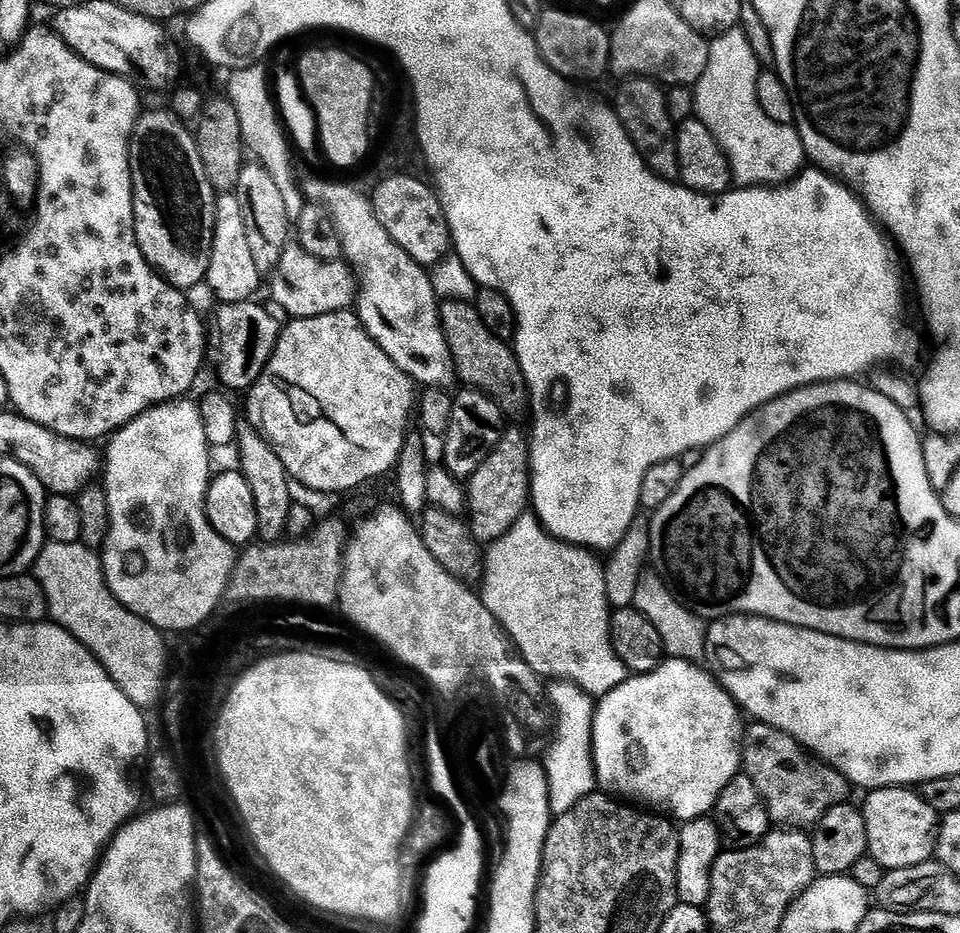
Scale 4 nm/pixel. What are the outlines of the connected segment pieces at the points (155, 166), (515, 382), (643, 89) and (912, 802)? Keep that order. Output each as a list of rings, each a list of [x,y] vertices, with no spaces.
[[[186,155],[130,157],[134,230],[138,246],[148,265],[168,283],[181,290],[196,288],[208,279],[212,231],[216,225],[216,198],[202,170],[202,158],[189,160]]]
[[[444,300],[440,304],[440,325],[450,346],[457,377],[464,380],[467,387],[485,392],[491,400],[498,402],[509,421],[520,422],[516,420],[523,416],[525,419],[530,412],[530,397],[528,383],[520,368],[520,359],[505,341],[486,330],[486,322],[482,322],[475,303],[467,300]]]
[[[632,78],[621,84],[624,85],[617,90],[616,104],[614,103],[616,117],[624,123],[625,130],[636,144],[638,154],[642,154],[648,169],[663,180],[675,181],[679,177],[678,150],[673,139],[673,113],[665,89],[652,78]]]
[[[911,787],[873,788],[862,803],[868,855],[872,856],[886,870],[918,866],[933,859],[938,835],[938,813],[919,791]]]

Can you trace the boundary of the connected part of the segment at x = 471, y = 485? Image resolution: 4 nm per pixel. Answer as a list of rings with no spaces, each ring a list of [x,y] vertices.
[[[512,426],[500,433],[500,441],[492,445],[492,452],[466,481],[467,511],[472,511],[470,535],[481,545],[488,546],[502,539],[529,511],[532,495],[532,449],[527,435]]]

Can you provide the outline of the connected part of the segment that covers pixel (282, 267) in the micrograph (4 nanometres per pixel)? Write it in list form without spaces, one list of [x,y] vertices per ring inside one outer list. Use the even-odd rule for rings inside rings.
[[[289,242],[286,246],[278,266],[273,268],[270,273],[270,279],[272,279],[273,302],[282,311],[289,312],[287,314],[289,317],[297,320],[314,318],[331,312],[342,312],[351,309],[358,300],[358,280],[354,275],[353,269],[347,263],[340,260],[319,260],[314,258],[310,254],[306,254],[306,250],[302,250],[302,246],[295,242]]]

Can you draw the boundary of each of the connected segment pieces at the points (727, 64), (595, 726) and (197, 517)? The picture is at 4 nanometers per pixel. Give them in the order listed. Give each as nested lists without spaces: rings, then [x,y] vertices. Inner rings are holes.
[[[741,27],[728,28],[711,39],[708,48],[706,70],[700,83],[695,85],[690,101],[694,116],[701,120],[710,134],[717,140],[718,146],[730,163],[733,181],[739,187],[779,186],[795,179],[806,162],[801,136],[791,124],[775,120],[760,104],[758,76],[760,68],[756,52]]]
[[[665,658],[661,660],[660,665],[657,666],[654,670],[650,670],[649,672],[641,672],[639,674],[629,675],[628,680],[626,682],[622,682],[622,686],[618,686],[614,690],[610,690],[602,697],[599,697],[598,703],[594,708],[594,715],[592,718],[592,763],[596,766],[596,778],[599,784],[599,787],[603,789],[603,791],[609,794],[615,794],[620,798],[627,798],[632,802],[640,802],[636,800],[645,800],[646,803],[652,804],[656,803],[658,807],[657,809],[664,810],[664,807],[673,808],[676,812],[688,812],[693,808],[695,815],[697,817],[707,817],[709,813],[713,811],[714,805],[716,803],[716,799],[720,796],[720,791],[727,786],[727,784],[732,783],[734,777],[741,771],[742,768],[742,723],[740,724],[740,716],[742,717],[741,709],[738,707],[735,700],[732,699],[732,695],[726,691],[721,691],[720,684],[716,681],[715,676],[712,675],[711,671],[705,670],[703,667],[700,669],[701,665],[699,663],[690,661],[690,660],[673,660],[671,658]],[[704,692],[717,692],[720,696],[712,696],[708,700],[708,696]]]
[[[181,398],[166,404],[157,404],[132,419],[126,426],[112,434],[107,441],[108,448],[104,450],[104,465],[102,468],[102,483],[107,490],[107,508],[110,510],[110,526],[107,530],[107,538],[104,540],[100,552],[101,564],[104,570],[104,577],[107,580],[108,589],[127,609],[142,616],[148,624],[162,632],[195,631],[210,619],[210,614],[221,605],[224,593],[227,591],[228,583],[231,580],[232,571],[235,568],[235,547],[226,542],[221,535],[210,526],[209,519],[205,514],[205,496],[208,493],[209,482],[213,475],[213,468],[210,462],[212,454],[211,444],[206,438],[205,427],[202,424],[199,405],[188,398]]]

